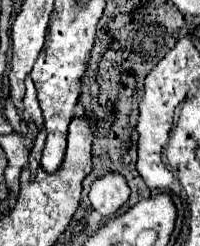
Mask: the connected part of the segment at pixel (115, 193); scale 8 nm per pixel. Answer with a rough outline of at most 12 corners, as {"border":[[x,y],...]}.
{"border":[[106,173],[90,189],[92,209],[112,217],[130,197],[126,179]]}

